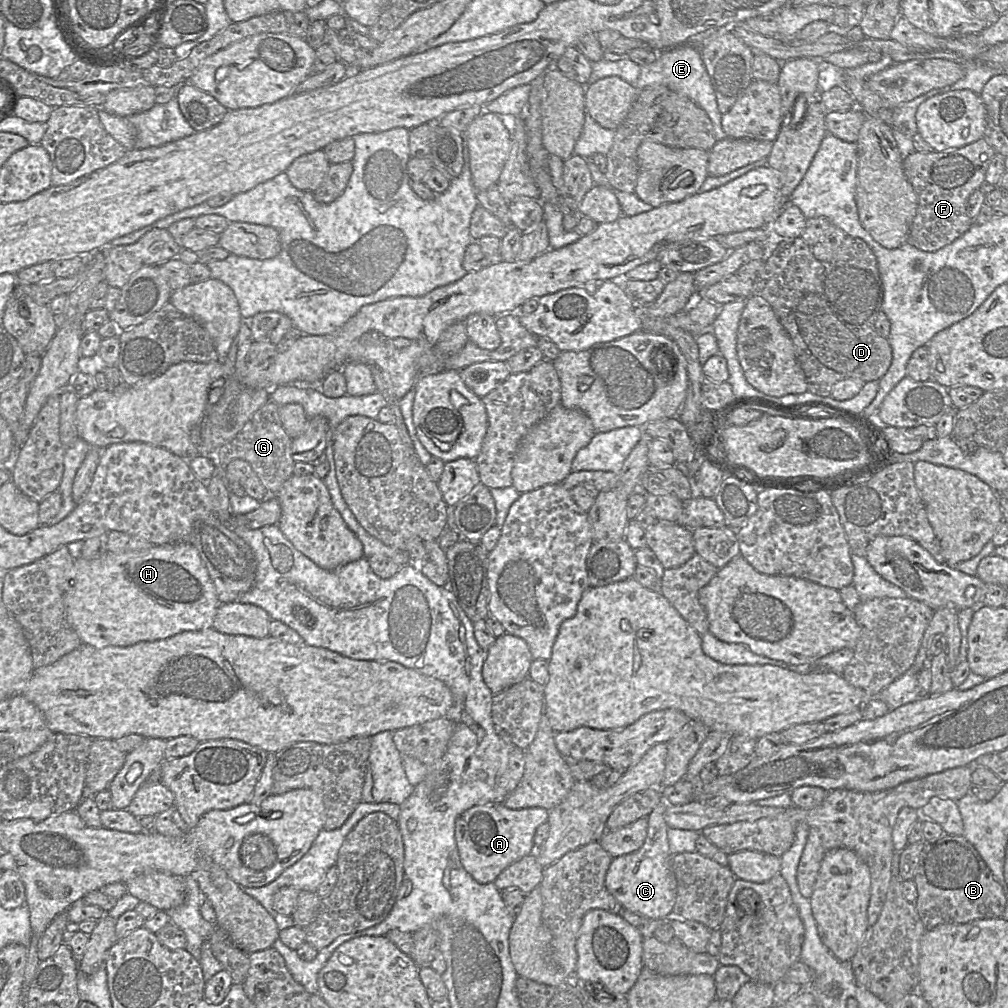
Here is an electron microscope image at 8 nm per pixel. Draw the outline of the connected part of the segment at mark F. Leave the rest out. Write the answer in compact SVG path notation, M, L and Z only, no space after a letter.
M983 137L971 144L942 152L917 152L903 158L902 166L918 197L916 215L907 242L926 251L937 251L961 237L973 225L966 212L970 195L985 182L987 167L995 150Z

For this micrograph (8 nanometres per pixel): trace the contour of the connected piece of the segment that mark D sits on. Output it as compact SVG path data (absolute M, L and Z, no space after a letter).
M772 235L772 241L766 245L768 245L769 252L765 258L763 270L758 274L756 280L754 281L752 295L758 295L769 303L782 326L790 336L795 348L795 356L805 375L807 391L819 396L827 397L831 395L832 386L840 380L855 378L864 382L873 380L879 381L891 365L892 350L887 338L882 337L877 332L874 325L876 315L881 310L883 301L883 284L881 281L876 256L867 243L861 238L846 235L834 257L830 261L826 262L817 260L811 253L811 247L808 246L801 237L792 239L778 239Z

